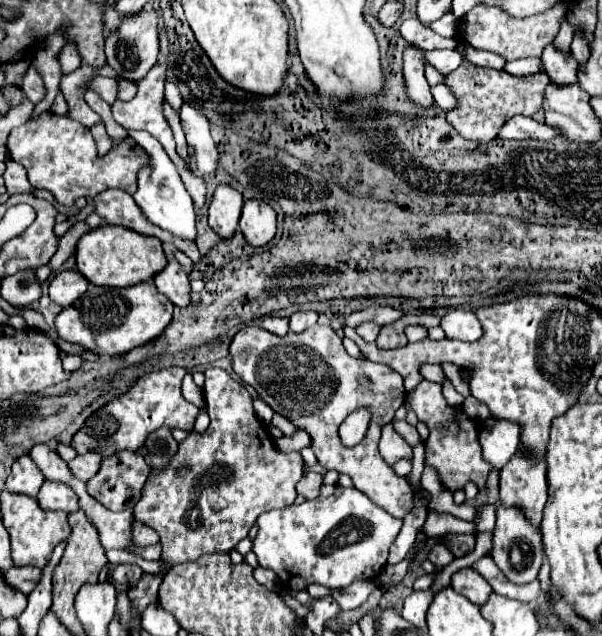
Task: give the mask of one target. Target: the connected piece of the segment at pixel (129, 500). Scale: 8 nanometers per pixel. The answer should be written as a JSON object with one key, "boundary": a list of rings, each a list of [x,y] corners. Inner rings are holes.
{"boundary":[[[121,450],[121,452],[109,454],[109,456],[103,456],[99,472],[91,480],[87,480],[85,484],[87,484],[87,492],[97,502],[107,506],[109,510],[133,510],[133,506],[141,498],[141,490],[143,490],[147,476],[149,476],[149,466],[143,460],[141,452],[139,450],[135,450],[135,452]]]}

